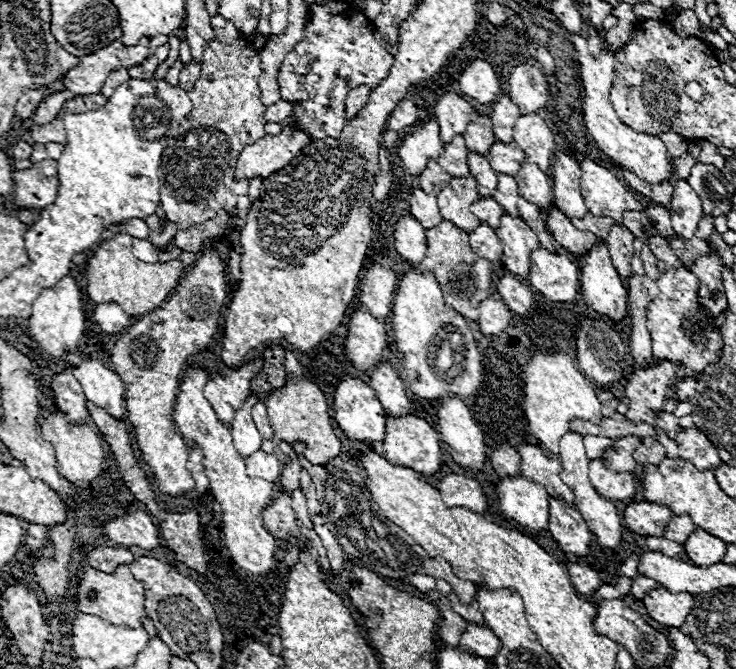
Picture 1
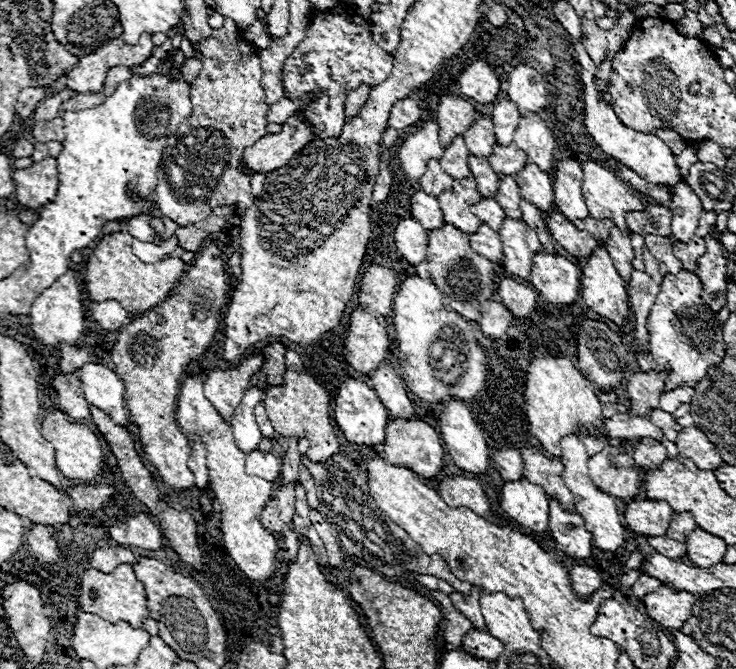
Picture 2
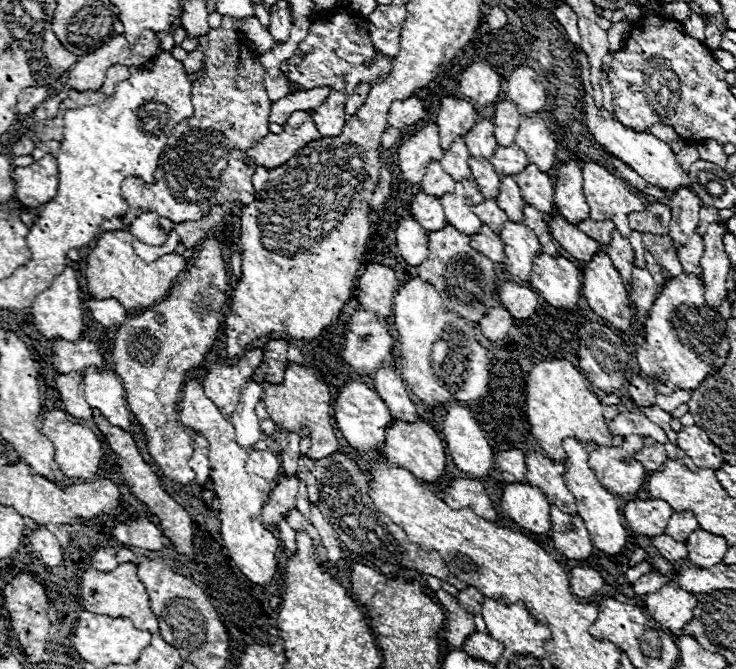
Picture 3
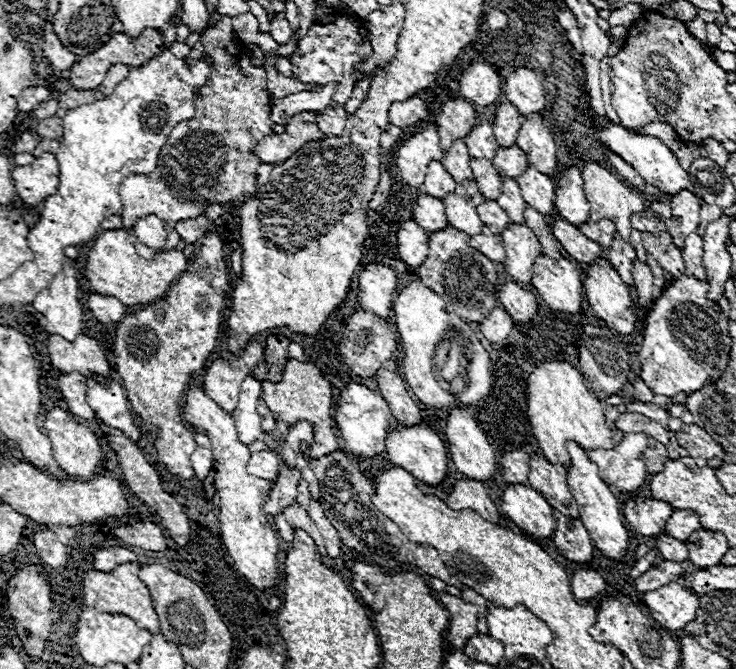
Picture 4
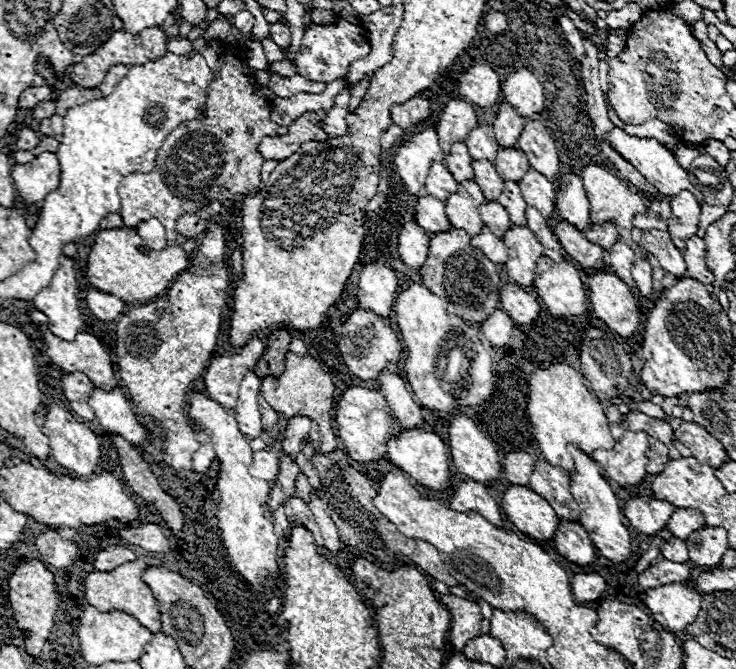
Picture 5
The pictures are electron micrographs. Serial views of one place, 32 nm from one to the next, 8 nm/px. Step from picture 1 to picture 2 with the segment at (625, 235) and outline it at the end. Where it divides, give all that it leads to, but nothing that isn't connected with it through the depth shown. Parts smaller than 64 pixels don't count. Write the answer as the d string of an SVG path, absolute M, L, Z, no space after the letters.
M614 226L610 230L610 238L606 240L606 250L610 252L610 258L614 260L614 266L618 268L618 274L622 276L622 280L628 282L630 280L630 272L632 272L632 258L634 258L630 234L622 234Z

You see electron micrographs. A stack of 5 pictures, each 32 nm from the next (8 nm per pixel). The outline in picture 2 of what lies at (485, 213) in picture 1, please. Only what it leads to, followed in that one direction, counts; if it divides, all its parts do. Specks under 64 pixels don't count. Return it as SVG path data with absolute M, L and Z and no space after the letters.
M482 198L478 204L470 206L470 212L474 212L474 216L478 216L484 224L490 224L490 228L494 230L502 226L502 220L506 216L494 198Z

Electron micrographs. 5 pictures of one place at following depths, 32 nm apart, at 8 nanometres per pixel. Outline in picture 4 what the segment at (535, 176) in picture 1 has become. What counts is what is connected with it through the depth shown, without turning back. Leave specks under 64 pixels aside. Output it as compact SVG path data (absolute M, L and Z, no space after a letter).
M528 166L522 176L516 178L518 186L522 190L522 196L528 206L538 208L538 212L550 216L554 212L554 182L546 174L538 172L534 166Z

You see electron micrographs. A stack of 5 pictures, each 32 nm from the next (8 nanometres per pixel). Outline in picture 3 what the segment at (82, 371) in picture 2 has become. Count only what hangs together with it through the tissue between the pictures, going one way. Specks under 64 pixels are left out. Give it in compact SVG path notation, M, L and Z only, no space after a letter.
M88 366L82 374L86 402L92 408L98 408L114 426L132 432L132 412L124 400L122 380L110 370L98 370Z

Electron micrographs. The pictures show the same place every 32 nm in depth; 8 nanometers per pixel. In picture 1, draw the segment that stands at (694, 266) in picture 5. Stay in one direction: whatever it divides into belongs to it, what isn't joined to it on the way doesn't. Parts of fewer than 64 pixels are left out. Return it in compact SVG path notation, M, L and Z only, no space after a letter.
M668 236L668 244L670 244L672 252L684 262L684 266L690 266L696 258L710 254L706 240L696 238L696 236L690 238L690 240L684 240L684 238L678 238L678 236Z

